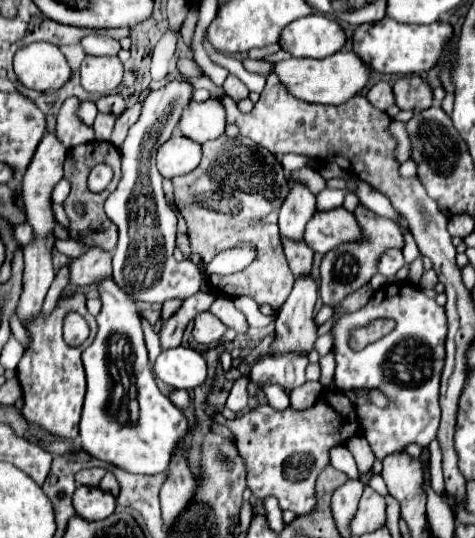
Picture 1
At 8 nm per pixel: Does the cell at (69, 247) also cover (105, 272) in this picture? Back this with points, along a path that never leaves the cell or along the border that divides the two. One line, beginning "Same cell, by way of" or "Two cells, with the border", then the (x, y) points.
Two cells, with the border (71, 260), (79, 258), (83, 253), (86, 253), (88, 251), (88, 248)

